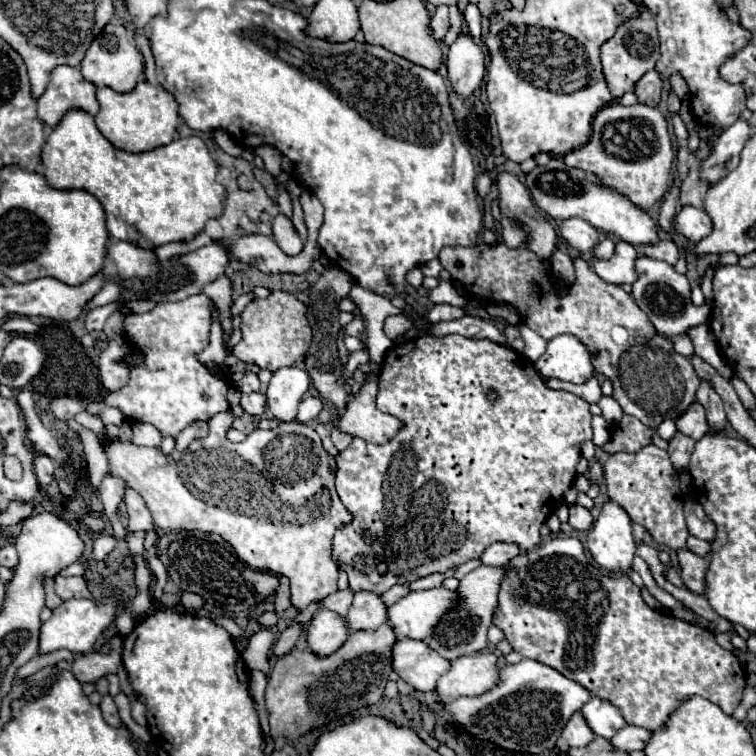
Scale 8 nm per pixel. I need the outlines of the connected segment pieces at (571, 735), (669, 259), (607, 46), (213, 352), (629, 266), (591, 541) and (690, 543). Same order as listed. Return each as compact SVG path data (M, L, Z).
M574 713L570 717L570 721L566 723L564 731L562 731L562 739L570 745L570 747L586 747L588 743L592 743L594 733L592 729L586 725L584 717L580 713Z
M662 239L660 243L656 243L656 247L648 247L648 243L644 247L636 247L638 253L648 255L650 259L660 259L666 261L670 265L676 265L678 261L678 247L672 243L672 239Z
M638 3L638 15L624 21L612 39L608 39L602 47L600 47L600 59L602 59L602 73L604 79L608 83L608 89L612 91L612 95L616 99L620 99L626 91L634 89L634 83L650 69L656 67L658 59L660 59L660 49L658 49L658 31L656 31L656 19L652 15L652 11L644 5Z
M212 309L213 322L211 325L209 345L198 355L198 359L208 366L220 366L226 358L225 344L222 339L223 331L218 320L218 310Z
M618 241L616 251L610 259L602 261L598 257L592 257L588 263L602 281L620 285L620 283L634 283L636 281L636 271L634 271L636 257L638 257L638 253L630 243Z
M606 499L598 519L588 531L588 551L594 561L608 571L628 571L636 553L632 521L628 513Z
M688 537L686 547L688 547L692 553L700 555L700 557L704 557L704 555L710 553L710 545L708 545L708 541L702 541L702 539L696 539L696 537Z

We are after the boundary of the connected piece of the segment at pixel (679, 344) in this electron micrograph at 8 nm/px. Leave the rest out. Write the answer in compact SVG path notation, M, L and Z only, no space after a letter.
M688 335L672 337L672 343L674 343L674 347L676 347L676 353L680 353L680 355L684 355L684 357L692 355L692 351L694 351L694 347L692 347L692 343L690 343Z

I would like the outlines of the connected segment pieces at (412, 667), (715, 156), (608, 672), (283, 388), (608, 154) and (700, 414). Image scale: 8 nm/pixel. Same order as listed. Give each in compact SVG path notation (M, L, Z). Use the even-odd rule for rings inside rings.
M398 639L392 645L392 669L416 691L434 691L436 681L442 673L446 673L450 667L450 661L440 657L436 651L432 651L424 641L414 639Z
M738 119L720 137L716 137L708 157L700 163L700 179L710 185L716 185L730 171L734 171L740 163L740 151L744 149L744 143L748 139L750 139L750 125Z
M554 537L532 551L516 555L512 563L504 565L504 583L500 585L494 625L504 631L506 641L522 657L560 671L564 677L588 689L590 695L620 707L628 725L648 731L660 729L678 703L690 695L700 695L716 703L726 715L732 715L740 703L738 685L740 695L744 693L746 673L740 661L722 649L708 629L648 607L638 585L628 575L610 577L602 573L588 561L582 543L574 537Z
M284 367L274 371L266 397L268 397L268 409L274 419L278 421L294 421L296 409L300 403L300 397L310 387L310 377L306 371L298 367Z
M610 103L596 113L592 129L590 141L584 147L566 153L562 161L570 167L598 175L604 187L620 191L620 195L632 199L636 207L650 211L650 207L668 191L672 175L674 151L664 115L656 107L648 107L644 103L636 103L632 107Z
M694 401L688 411L684 411L684 415L680 415L680 419L676 419L676 427L680 433L692 437L692 439L700 439L706 431L708 431L708 423L704 417L704 407Z

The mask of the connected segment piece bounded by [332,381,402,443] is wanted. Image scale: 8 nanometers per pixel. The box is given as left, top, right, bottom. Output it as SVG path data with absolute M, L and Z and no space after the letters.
M368 381L362 389L348 401L348 407L338 413L332 423L338 431L348 433L352 437L360 437L370 443L386 443L390 441L402 423L376 409L376 389L378 381Z

